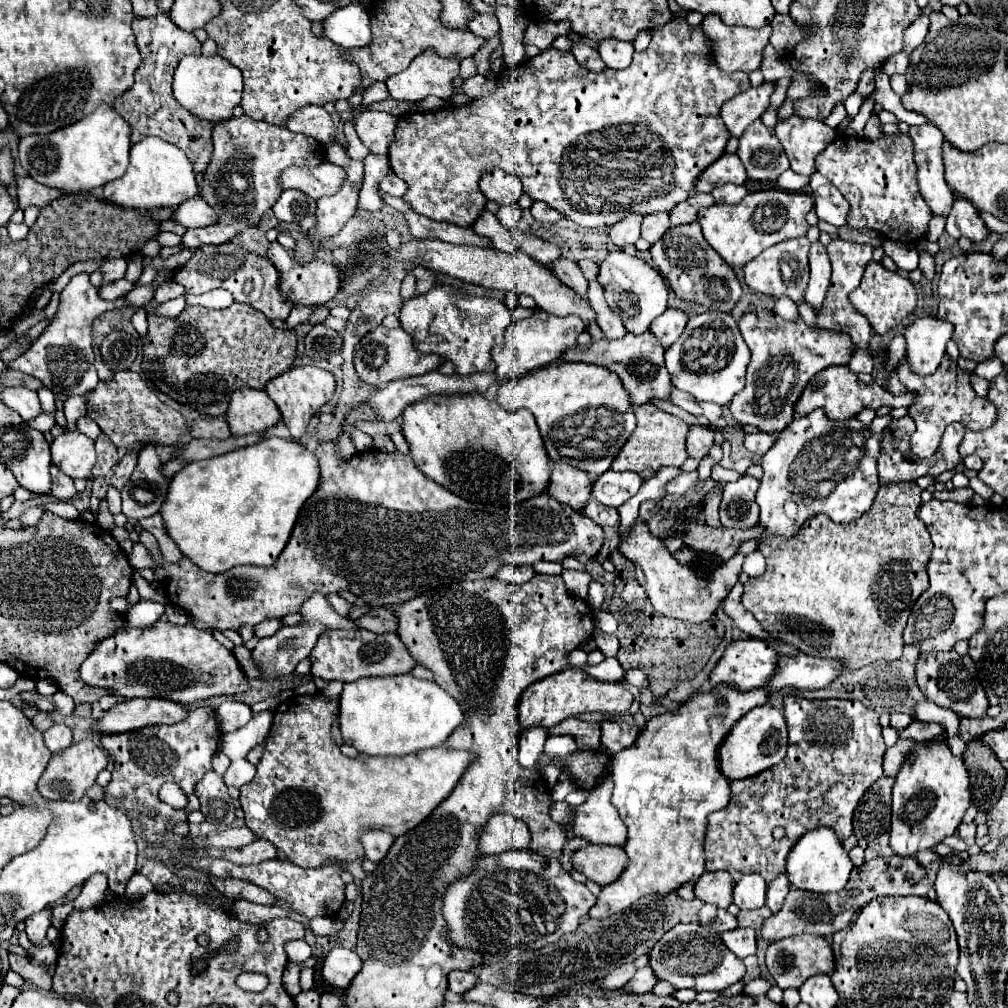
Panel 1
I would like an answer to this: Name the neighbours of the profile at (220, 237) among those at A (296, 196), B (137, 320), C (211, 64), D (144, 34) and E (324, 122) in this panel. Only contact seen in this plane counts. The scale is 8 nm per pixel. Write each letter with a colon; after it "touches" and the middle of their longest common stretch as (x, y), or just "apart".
A: touches (276, 199)
B: apart
C: touches (224, 120)
D: touches (212, 150)
E: touches (305, 135)

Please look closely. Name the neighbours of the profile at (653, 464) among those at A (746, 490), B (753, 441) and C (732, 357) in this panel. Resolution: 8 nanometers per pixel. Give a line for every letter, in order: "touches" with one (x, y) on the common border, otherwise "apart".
A: apart
B: apart
C: apart

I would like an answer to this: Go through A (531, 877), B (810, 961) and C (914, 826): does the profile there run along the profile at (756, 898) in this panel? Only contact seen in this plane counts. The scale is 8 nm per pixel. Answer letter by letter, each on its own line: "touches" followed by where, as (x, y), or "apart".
A: apart
B: apart
C: apart

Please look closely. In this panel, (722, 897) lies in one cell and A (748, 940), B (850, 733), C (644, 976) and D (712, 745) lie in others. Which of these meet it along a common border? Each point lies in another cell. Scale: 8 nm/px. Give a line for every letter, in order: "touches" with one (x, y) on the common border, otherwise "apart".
A: apart
B: touches (723, 870)
C: apart
D: touches (699, 876)

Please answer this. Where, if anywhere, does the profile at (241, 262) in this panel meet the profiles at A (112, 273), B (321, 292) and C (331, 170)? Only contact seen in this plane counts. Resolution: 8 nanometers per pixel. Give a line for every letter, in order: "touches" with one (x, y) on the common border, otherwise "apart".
A: apart
B: touches (279, 281)
C: apart

